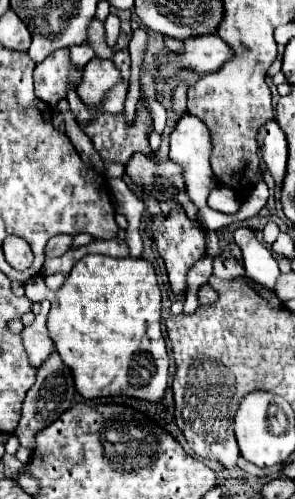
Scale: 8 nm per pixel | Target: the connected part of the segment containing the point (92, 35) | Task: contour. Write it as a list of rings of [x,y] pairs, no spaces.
[[[96,17],[92,19],[88,27],[87,37],[86,43],[95,49],[97,57],[101,57],[101,59],[111,59],[113,57],[115,51],[106,43],[104,23]]]

